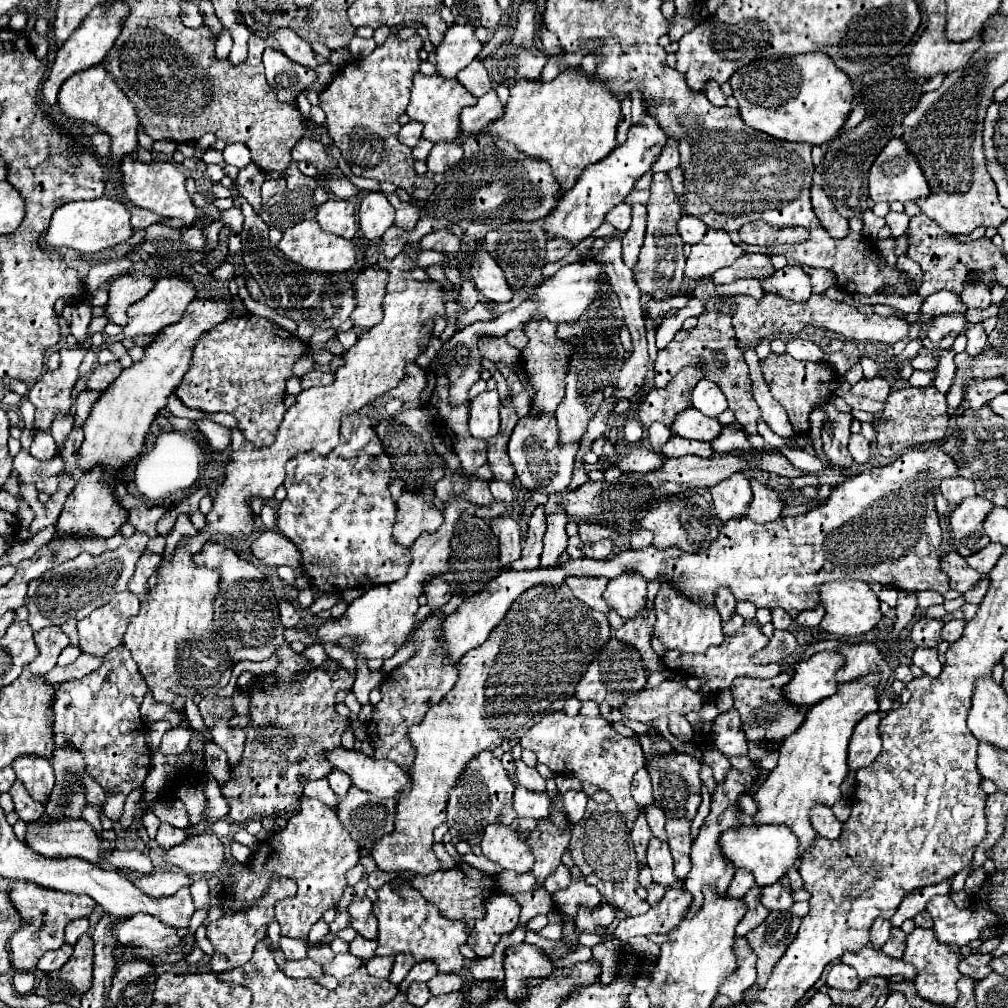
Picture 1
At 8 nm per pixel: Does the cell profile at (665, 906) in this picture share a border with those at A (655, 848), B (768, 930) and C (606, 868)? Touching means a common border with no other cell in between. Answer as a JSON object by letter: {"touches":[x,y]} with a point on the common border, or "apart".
{"A":{"touches":[674,886]},"B":"apart","C":{"touches":[640,914]}}

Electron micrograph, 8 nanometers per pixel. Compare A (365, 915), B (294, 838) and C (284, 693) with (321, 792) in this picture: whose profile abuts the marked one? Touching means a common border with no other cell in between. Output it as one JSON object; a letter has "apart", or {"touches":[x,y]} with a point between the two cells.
{"A":"apart","B":{"touches":[320,800]},"C":{"touches":[306,783]}}

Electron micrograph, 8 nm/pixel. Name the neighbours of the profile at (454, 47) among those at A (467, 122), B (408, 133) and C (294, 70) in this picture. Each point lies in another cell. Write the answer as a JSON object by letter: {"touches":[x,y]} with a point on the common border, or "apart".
{"A":"apart","B":"apart","C":"apart"}

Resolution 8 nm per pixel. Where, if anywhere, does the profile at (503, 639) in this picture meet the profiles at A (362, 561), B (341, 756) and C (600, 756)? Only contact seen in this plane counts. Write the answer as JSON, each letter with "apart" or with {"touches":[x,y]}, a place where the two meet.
{"A":"apart","B":{"touches":[409,784]},"C":{"touches":[538,722]}}

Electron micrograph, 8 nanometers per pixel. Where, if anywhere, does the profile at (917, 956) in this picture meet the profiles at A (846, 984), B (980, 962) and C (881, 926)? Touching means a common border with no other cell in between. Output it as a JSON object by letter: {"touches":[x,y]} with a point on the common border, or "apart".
{"A":"apart","B":{"touches":[958,965]},"C":"apart"}

